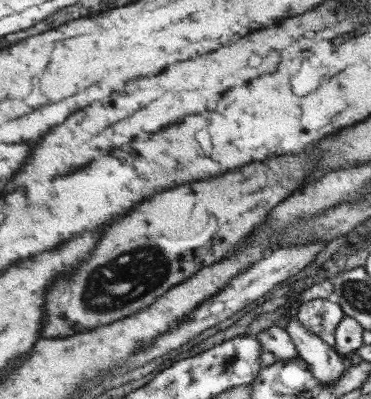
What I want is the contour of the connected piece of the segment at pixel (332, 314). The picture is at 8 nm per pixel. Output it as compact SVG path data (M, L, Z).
M317 299L302 303L296 312L307 330L321 336L333 350L337 350L336 330L346 317L341 305L328 299Z

